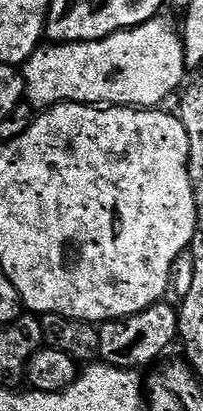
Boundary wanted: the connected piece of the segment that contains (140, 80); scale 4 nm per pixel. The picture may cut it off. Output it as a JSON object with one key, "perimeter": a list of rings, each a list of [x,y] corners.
{"perimeter":[[[164,17],[146,21],[126,31],[116,31],[105,39],[89,43],[58,43],[49,46],[49,51],[37,49],[28,62],[23,64],[24,93],[27,102],[32,102],[36,109],[55,107],[58,103],[87,103],[89,105],[115,105],[118,107],[138,107],[156,109],[167,95],[181,90],[180,82],[184,79],[186,52],[179,34],[172,32]]]}

